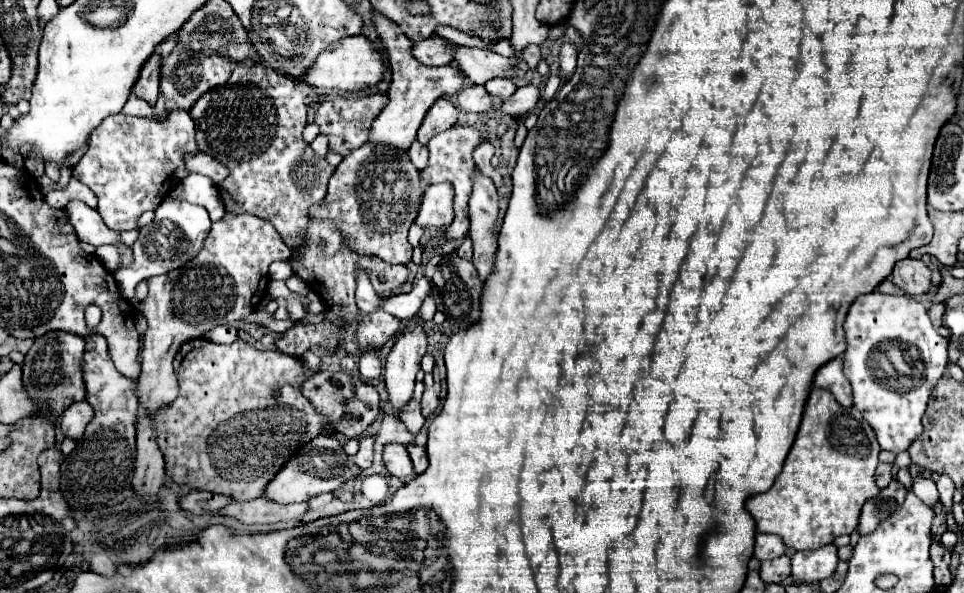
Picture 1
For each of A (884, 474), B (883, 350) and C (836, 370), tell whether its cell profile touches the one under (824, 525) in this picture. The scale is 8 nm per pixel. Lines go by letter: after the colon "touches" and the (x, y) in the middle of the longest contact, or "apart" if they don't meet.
A: touches (873, 476)
B: touches (869, 426)
C: touches (832, 396)

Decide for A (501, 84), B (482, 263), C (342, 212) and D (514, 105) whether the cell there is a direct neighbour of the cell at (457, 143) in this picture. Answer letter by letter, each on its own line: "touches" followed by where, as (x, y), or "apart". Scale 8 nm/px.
A: apart
B: touches (468, 201)
C: touches (420, 179)
D: apart

